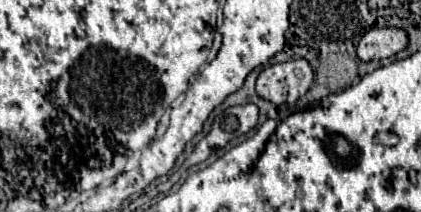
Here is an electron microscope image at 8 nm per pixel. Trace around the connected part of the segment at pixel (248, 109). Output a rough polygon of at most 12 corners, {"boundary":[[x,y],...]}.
{"boundary":[[236,105],[230,111],[238,117],[240,135],[256,127],[258,107]]}

